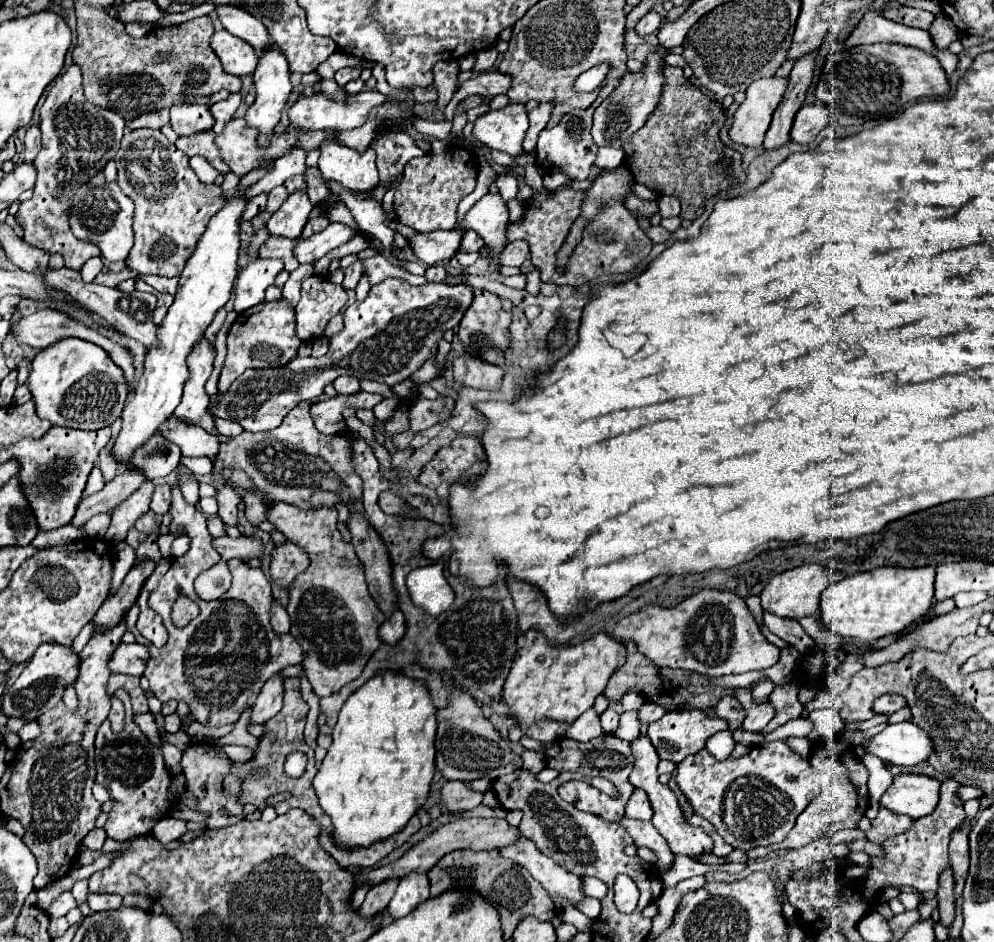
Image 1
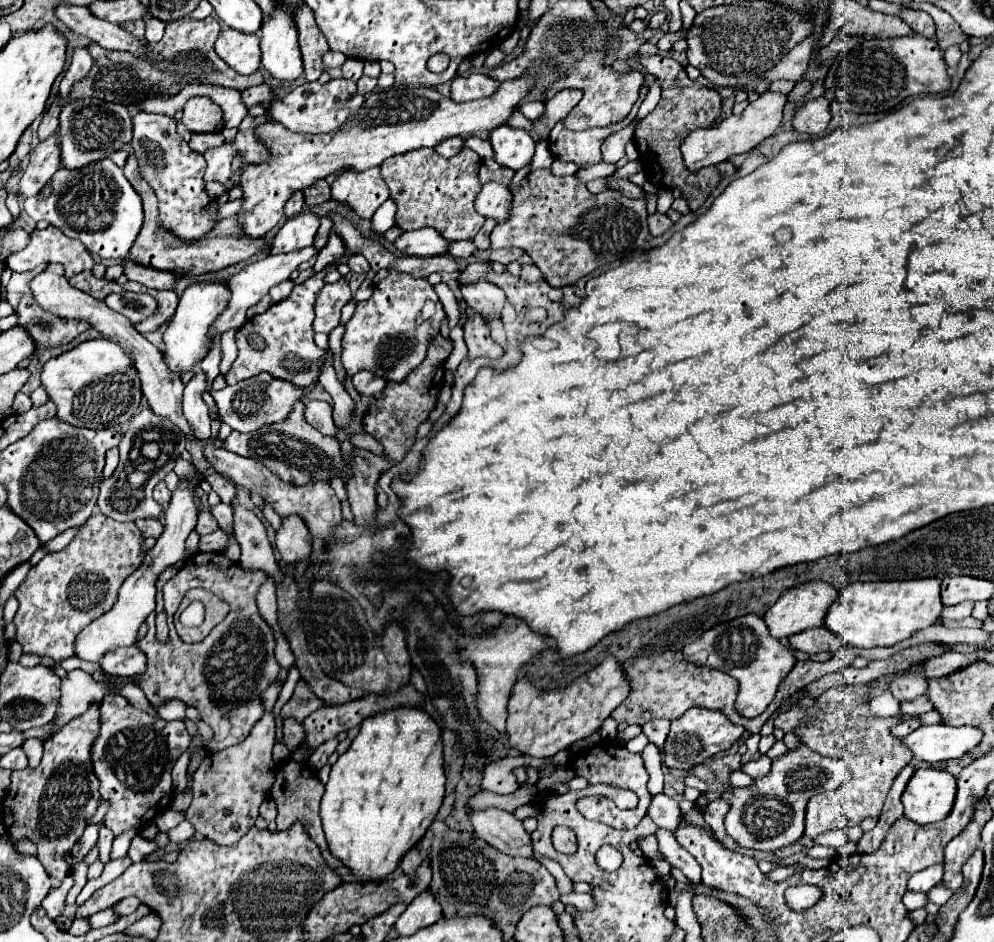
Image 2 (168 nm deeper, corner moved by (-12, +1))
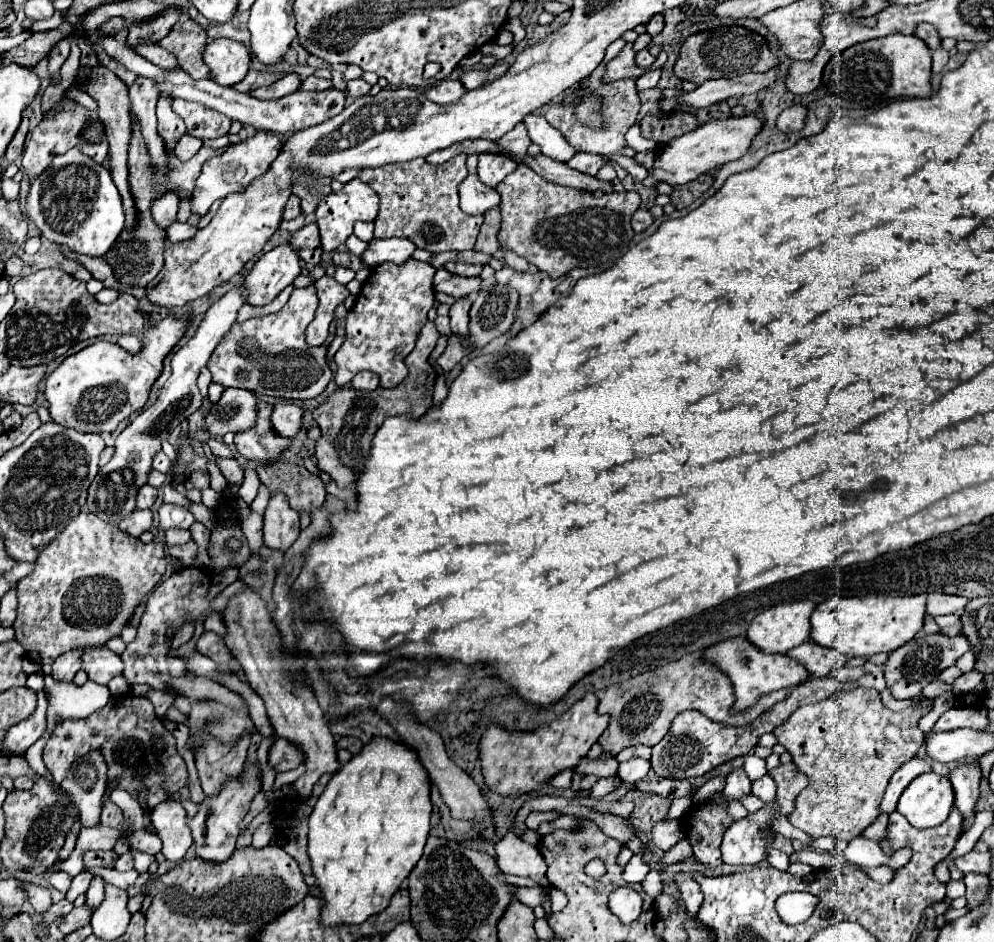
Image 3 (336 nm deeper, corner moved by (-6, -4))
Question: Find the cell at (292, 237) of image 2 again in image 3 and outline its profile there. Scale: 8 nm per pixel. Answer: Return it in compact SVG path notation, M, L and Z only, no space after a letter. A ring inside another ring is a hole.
M287 243L265 253L245 277L245 303L261 307L271 303L301 273L297 251Z

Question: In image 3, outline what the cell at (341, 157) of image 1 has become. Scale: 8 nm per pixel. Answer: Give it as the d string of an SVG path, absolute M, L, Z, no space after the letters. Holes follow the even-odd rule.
M359 179L349 181L339 193L331 193L331 195L323 197L317 205L317 211L315 211L315 223L317 223L319 233L321 233L323 251L331 253L339 245L343 245L347 241L347 237L353 233L353 225L357 221L375 221L377 209L379 209L377 193Z

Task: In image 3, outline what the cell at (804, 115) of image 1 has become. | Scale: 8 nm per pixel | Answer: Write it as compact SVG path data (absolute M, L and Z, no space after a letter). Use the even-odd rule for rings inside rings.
M793 105L789 109L785 109L779 119L777 119L777 129L783 133L793 133L793 131L801 131L805 125L805 117L807 117L807 109L803 105Z

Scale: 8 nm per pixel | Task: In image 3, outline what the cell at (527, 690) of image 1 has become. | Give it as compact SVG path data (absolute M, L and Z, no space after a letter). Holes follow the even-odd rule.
M589 693L557 721L531 733L511 733L501 727L489 727L479 743L481 773L487 787L503 797L519 797L539 791L557 773L565 769L575 769L579 761L587 757L591 745L609 725L607 715L597 715L597 703L597 697Z

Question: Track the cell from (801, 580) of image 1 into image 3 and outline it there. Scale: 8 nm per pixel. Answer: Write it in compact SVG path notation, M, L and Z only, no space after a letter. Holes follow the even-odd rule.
M793 601L763 611L749 625L747 639L763 653L785 655L809 639L813 609L815 603L811 601Z

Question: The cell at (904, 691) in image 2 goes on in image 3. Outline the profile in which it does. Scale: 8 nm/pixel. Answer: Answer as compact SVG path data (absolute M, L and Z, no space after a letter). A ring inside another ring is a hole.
M935 633L935 635L917 635L915 639L911 639L909 643L901 645L897 651L889 653L889 659L883 667L883 673L885 673L885 681L887 681L887 687L891 691L891 695L895 699L913 699L913 697L919 697L923 687L937 679L937 675L955 665L955 661L969 651L969 643L963 635L957 635L957 637L947 637L947 635L941 635L941 633Z

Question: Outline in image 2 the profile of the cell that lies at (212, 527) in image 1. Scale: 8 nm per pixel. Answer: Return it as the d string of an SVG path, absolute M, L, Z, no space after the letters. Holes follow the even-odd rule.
M209 508L201 510L201 512L199 512L199 518L197 518L195 532L197 532L197 534L211 534L211 532L217 530L217 528L219 528L219 526L217 526L217 520L213 518L211 510L209 510Z

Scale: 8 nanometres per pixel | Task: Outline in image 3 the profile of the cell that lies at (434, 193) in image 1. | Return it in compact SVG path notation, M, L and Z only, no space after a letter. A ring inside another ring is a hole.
M457 155L443 165L429 165L425 159L411 159L409 163L391 163L389 167L361 171L359 179L379 195L375 239L403 237L413 241L415 247L431 253L473 249L483 215L465 215L459 209L457 185L465 177L465 155Z

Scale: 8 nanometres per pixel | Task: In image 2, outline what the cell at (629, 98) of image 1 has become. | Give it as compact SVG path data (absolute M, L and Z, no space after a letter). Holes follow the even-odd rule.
M631 120L625 128L621 128L619 132L611 134L609 138L605 138L603 146L601 146L601 152L603 152L603 160L605 162L611 162L615 164L617 160L623 158L625 154L625 144L633 140L633 134L635 134L635 128L637 128L637 120Z

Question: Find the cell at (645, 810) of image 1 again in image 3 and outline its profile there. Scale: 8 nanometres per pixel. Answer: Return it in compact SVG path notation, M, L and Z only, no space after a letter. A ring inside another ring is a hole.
M659 821L653 829L653 845L661 851L669 851L683 837L681 821Z

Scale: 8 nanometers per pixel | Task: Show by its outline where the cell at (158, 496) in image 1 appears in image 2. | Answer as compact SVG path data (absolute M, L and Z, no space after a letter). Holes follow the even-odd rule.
M159 482L159 484L155 486L153 498L155 498L155 502L159 502L163 508L167 508L167 502L171 500L171 490L167 490L165 482Z

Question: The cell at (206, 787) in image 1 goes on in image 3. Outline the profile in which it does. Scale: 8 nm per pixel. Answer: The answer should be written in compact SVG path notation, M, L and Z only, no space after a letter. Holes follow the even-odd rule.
M245 769L241 779L227 781L217 797L205 797L205 801L199 805L199 813L189 821L199 859L209 863L223 863L229 859L229 855L235 851L235 839L239 837L239 821L247 815L251 799L259 791L261 785L257 775L251 769Z

